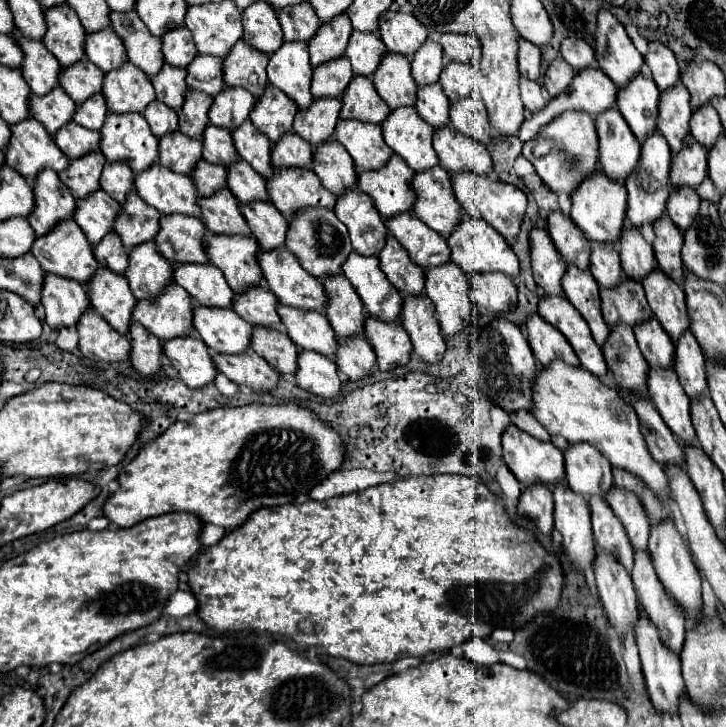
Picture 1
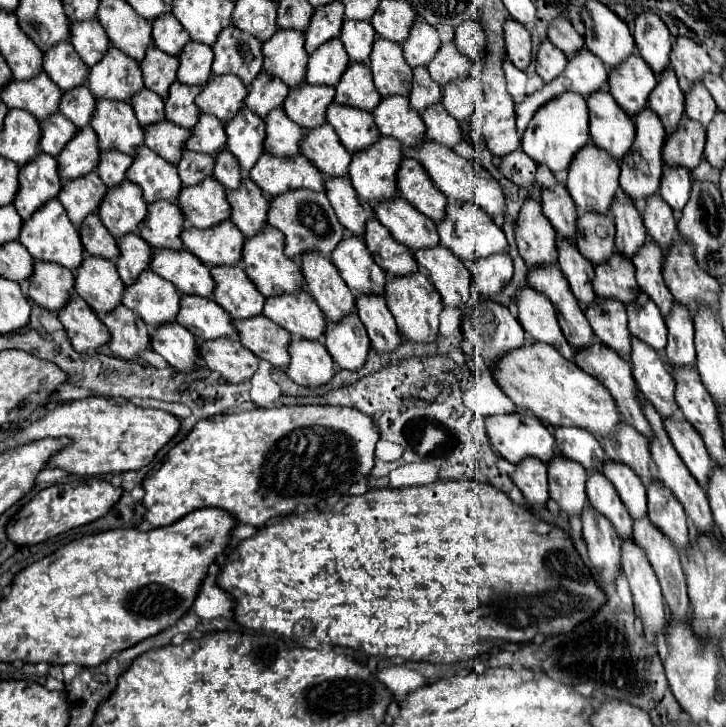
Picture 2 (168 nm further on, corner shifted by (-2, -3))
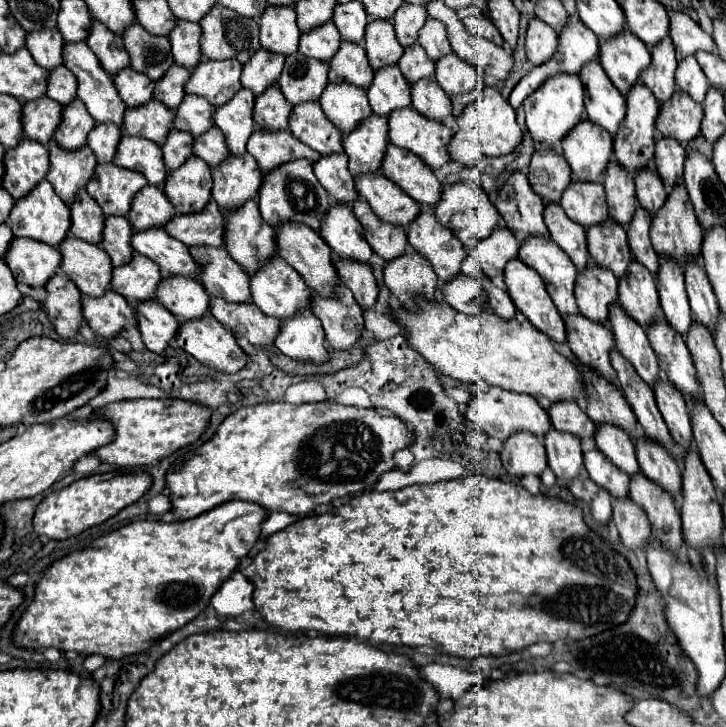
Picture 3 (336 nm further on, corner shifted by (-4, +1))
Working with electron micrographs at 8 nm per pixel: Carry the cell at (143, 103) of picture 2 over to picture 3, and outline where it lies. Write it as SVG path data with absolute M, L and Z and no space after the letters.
M124 68L122 72L118 72L114 76L114 84L116 84L120 98L126 102L128 108L144 106L146 102L150 102L154 98L152 96L154 82L148 76L140 74L132 68Z

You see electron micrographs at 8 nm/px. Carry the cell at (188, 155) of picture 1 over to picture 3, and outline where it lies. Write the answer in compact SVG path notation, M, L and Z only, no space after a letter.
M158 100L148 102L140 108L128 108L122 122L122 134L142 136L162 146L166 142L174 118L176 114Z

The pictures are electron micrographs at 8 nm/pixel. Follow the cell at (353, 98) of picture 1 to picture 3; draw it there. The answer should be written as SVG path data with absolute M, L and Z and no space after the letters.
M342 42L338 54L330 60L330 72L328 78L332 84L352 84L358 88L368 88L372 84L374 70L368 62L366 50L360 44Z

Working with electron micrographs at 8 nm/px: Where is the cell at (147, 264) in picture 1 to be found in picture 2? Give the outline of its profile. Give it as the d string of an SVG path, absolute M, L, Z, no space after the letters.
M136 232L118 238L118 250L120 250L120 256L116 260L118 274L122 282L130 286L140 276L140 272L148 270L152 250Z

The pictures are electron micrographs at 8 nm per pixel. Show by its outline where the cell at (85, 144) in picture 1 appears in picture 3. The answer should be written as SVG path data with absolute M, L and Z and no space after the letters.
M48 96L36 102L26 102L22 108L24 136L48 146L56 128L62 122L62 110L64 108L56 100L50 100Z

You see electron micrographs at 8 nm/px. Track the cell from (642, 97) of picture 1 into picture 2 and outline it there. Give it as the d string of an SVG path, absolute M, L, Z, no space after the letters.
M630 54L630 58L612 68L608 74L610 94L630 116L646 108L646 98L654 90L656 82L654 70L642 62L640 54Z

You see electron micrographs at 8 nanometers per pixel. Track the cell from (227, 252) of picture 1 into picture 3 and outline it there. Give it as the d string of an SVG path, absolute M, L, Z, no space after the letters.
M210 200L206 210L198 214L184 214L174 216L166 224L166 232L172 234L176 240L184 242L186 246L224 246L224 214Z

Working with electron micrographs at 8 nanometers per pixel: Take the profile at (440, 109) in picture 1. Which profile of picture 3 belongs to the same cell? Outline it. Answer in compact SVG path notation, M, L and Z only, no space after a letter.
M418 44L404 50L404 56L400 58L398 68L402 70L404 78L410 84L422 78L434 78L434 72L436 72L436 64L428 58L428 54L424 54L424 48Z

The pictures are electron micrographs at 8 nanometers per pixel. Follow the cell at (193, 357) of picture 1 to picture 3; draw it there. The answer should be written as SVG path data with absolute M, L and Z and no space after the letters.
M156 300L154 302L140 302L136 306L136 316L138 316L138 330L142 334L142 340L150 352L164 354L168 344L176 340L178 326L180 322L164 310Z

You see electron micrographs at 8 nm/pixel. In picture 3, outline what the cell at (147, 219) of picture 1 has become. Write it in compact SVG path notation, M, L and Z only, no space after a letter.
M98 164L86 190L106 216L128 216L132 198L146 184L140 172L124 170L116 164Z

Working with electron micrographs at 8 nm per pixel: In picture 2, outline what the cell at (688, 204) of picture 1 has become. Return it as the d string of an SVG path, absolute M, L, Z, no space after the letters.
M666 166L660 182L660 196L670 204L672 210L682 210L690 196L690 172L682 166Z

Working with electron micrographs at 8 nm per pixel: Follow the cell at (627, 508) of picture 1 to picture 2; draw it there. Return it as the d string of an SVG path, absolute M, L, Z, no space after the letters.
M606 460L602 474L614 484L632 518L640 518L646 514L646 488L640 482L638 474L630 470L630 466L618 460Z

